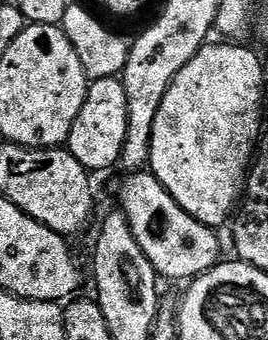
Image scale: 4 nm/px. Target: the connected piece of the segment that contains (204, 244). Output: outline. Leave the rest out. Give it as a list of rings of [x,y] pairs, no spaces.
[[[131,172],[119,190],[118,205],[129,220],[129,228],[141,244],[141,252],[153,264],[160,279],[187,278],[194,280],[219,265],[219,236],[212,227],[202,226],[173,200],[171,193],[150,172]]]

